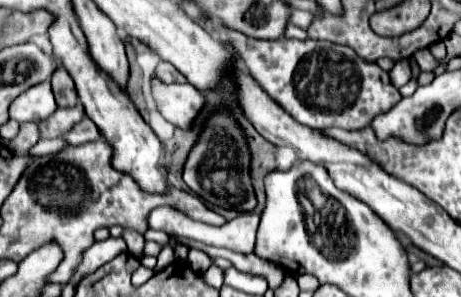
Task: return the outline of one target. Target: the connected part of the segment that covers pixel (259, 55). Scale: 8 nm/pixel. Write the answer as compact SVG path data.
M205 17L203 21L207 21L211 29L235 49L237 57L243 59L253 79L275 101L279 101L279 105L287 113L291 113L291 117L295 117L303 125L309 125L313 129L361 129L369 127L377 115L387 113L393 105L401 101L401 95L393 87L389 75L385 75L377 63L365 61L345 45L315 39L299 41L287 37L261 41L233 31L219 21L211 21Z

